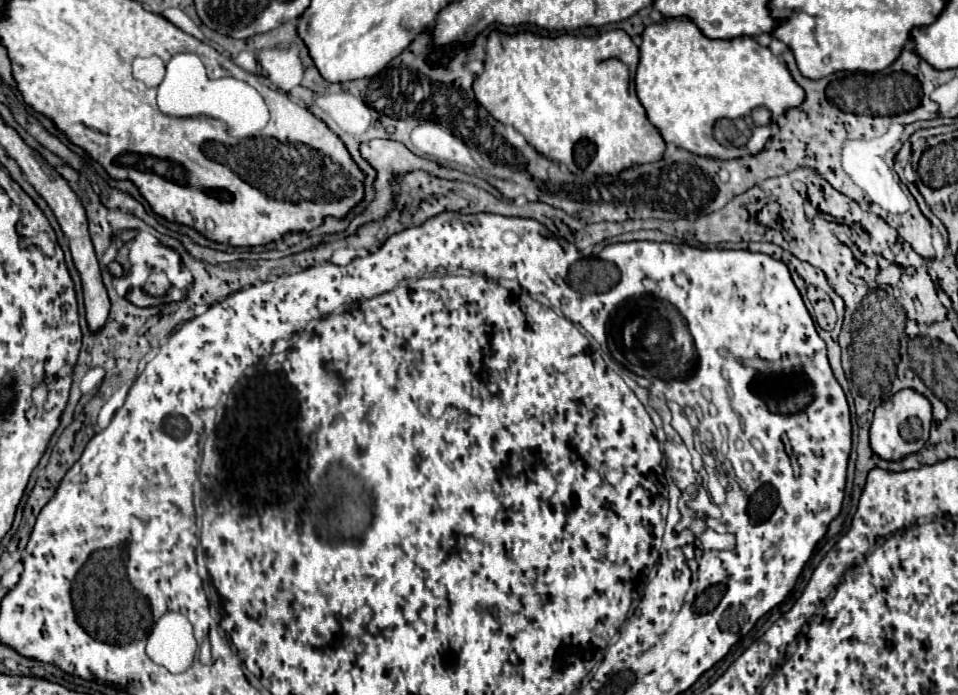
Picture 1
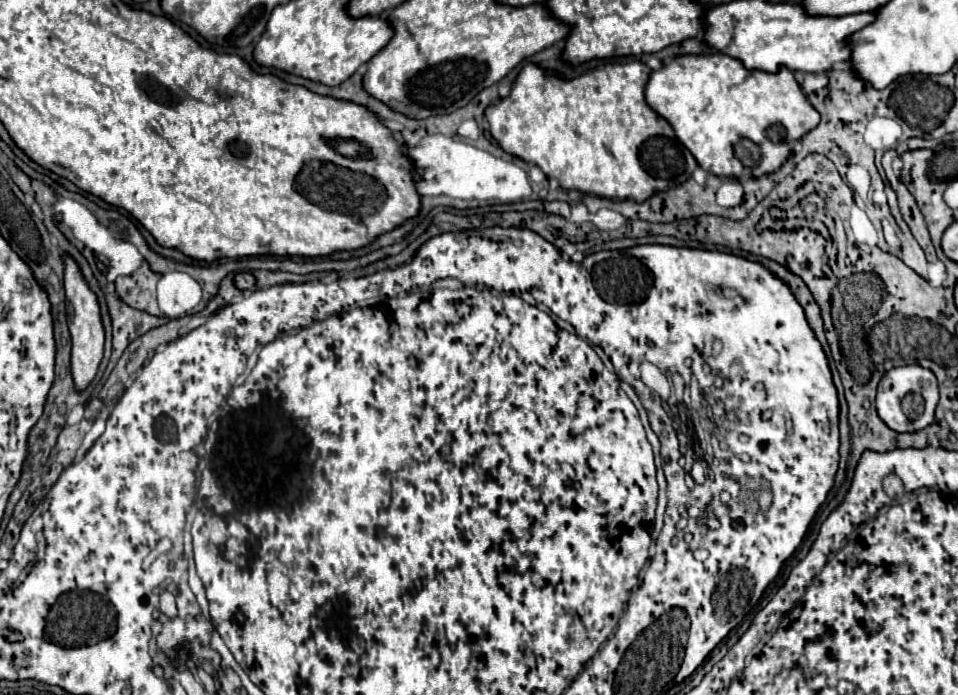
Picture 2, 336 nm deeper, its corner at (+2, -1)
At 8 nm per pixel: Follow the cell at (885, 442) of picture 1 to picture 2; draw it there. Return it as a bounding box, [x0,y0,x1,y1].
[877,366,939,432]

